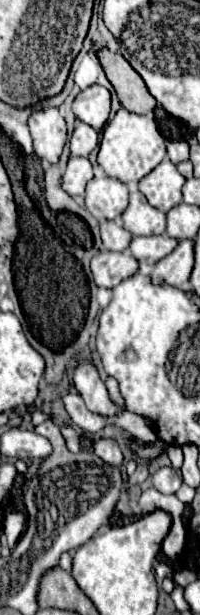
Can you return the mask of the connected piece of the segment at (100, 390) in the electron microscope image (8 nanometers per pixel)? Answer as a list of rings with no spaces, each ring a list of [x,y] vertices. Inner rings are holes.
[[[81,363],[75,369],[73,383],[75,383],[75,389],[83,397],[89,411],[93,411],[97,415],[103,415],[103,417],[113,417],[113,415],[123,413],[123,407],[109,397],[107,389],[105,389],[105,383],[99,377],[93,363]]]

